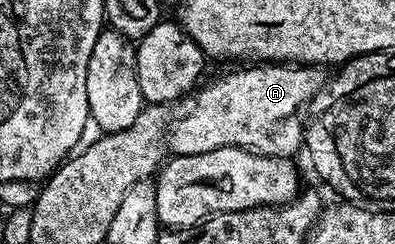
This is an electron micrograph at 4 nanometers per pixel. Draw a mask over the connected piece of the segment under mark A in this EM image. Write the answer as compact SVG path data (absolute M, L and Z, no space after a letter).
M287 62L237 68L240 68L237 72L228 72L213 84L205 83L187 101L188 112L171 121L166 148L172 156L206 154L206 150L226 146L248 148L261 156L289 158L295 157L296 151L301 151L306 127L302 109L324 87L325 69L320 66L293 66Z

